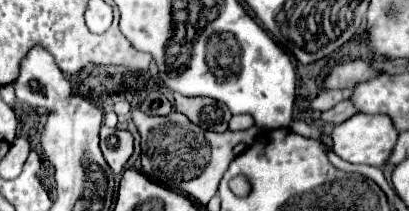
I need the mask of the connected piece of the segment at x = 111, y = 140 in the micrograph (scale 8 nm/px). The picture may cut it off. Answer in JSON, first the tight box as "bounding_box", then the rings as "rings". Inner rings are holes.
{"bounding_box":[100,125,134,175],"rings":[[[102,125],[100,131],[100,149],[104,153],[104,159],[108,161],[114,175],[120,175],[124,171],[126,161],[132,157],[134,151],[134,137],[130,131],[122,129],[110,129]]]}

